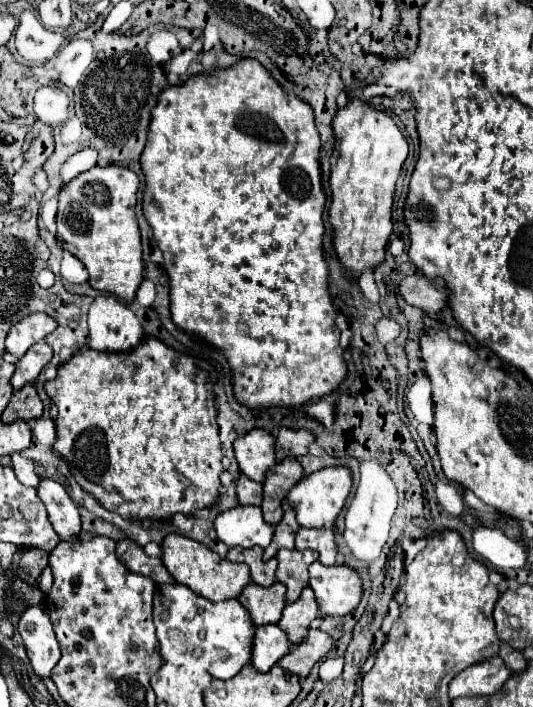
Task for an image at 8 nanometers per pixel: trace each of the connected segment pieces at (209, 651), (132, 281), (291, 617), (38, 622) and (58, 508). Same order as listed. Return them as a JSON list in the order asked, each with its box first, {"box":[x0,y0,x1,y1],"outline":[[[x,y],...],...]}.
[{"box":[154,583,254,679],"outline":[[[164,583],[158,585],[154,595],[154,625],[160,643],[158,653],[164,663],[184,665],[196,661],[212,677],[230,679],[250,661],[248,655],[254,627],[248,611],[244,611],[238,599],[210,603],[186,585]]]},{"box":[56,167,144,303],"outline":[[[92,167],[60,191],[56,217],[58,239],[64,241],[66,251],[84,263],[90,273],[88,283],[98,291],[124,299],[126,303],[136,297],[136,289],[144,279],[140,229],[134,211],[138,187],[140,179],[128,167]]]},{"box":[276,587,318,643],"outline":[[[304,587],[302,595],[298,597],[298,601],[288,603],[282,611],[280,621],[276,623],[286,637],[290,639],[290,643],[300,643],[306,637],[306,629],[310,627],[310,623],[318,617],[318,607],[316,607],[316,599],[312,595],[310,587]]]},{"box":[18,605,60,679],"outline":[[[44,605],[28,607],[20,617],[18,631],[34,673],[42,679],[50,677],[52,669],[56,667],[56,661],[60,659],[60,645],[52,629],[48,609]]]},{"box":[38,479,80,541],"outline":[[[40,479],[38,497],[46,505],[48,519],[62,541],[74,541],[80,535],[80,515],[66,489],[54,479]]]}]

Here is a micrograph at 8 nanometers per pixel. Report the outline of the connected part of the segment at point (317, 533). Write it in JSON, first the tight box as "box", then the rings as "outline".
{"box":[296,529,336,565],"outline":[[[298,529],[296,535],[296,549],[314,549],[320,553],[318,561],[324,565],[336,563],[336,543],[334,543],[334,531],[332,529]]]}

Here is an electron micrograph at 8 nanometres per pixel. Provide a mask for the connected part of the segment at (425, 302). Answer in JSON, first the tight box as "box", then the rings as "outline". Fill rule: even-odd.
{"box":[398,275,446,313],"outline":[[[408,275],[398,285],[406,303],[424,309],[426,313],[438,313],[446,305],[446,283],[440,277],[428,279],[424,275]]]}

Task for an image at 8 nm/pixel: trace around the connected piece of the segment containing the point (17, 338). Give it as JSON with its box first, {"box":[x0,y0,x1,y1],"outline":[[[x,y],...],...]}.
{"box":[6,313,56,357],"outline":[[[32,313],[20,319],[6,337],[6,351],[14,357],[22,357],[34,343],[42,341],[56,329],[56,321],[44,313]]]}

